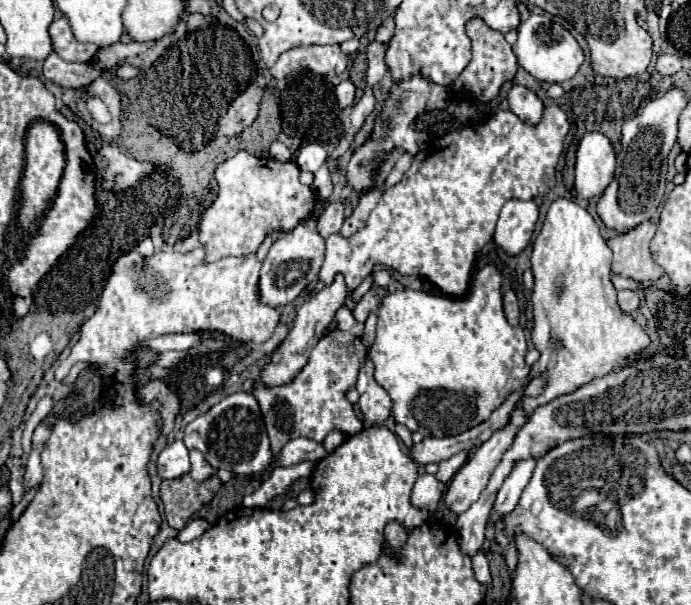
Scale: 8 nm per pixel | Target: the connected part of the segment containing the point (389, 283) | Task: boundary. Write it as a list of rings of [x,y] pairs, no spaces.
[[[387,268],[375,270],[373,272],[373,282],[379,284],[379,286],[383,286],[383,288],[395,288],[397,286],[397,282],[391,278],[391,270],[387,270]]]

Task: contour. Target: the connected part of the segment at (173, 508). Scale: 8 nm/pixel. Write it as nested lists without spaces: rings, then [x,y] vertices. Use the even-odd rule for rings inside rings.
[[[189,474],[175,480],[163,480],[161,498],[165,502],[165,516],[169,526],[183,530],[191,516],[215,496],[219,486],[221,482],[217,476],[211,476],[205,482],[195,482]]]

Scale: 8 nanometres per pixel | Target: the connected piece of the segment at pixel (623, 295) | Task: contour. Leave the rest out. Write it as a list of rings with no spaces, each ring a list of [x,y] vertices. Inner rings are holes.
[[[621,290],[619,294],[617,294],[617,304],[619,304],[619,308],[623,310],[623,312],[633,312],[633,310],[637,310],[639,308],[639,296],[637,296],[637,292],[633,292],[633,290]]]

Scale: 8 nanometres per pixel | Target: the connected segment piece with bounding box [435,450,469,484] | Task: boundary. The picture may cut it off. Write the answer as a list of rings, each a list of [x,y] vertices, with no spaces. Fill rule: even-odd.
[[[463,450],[463,452],[459,452],[459,454],[451,456],[449,460],[439,462],[439,472],[435,474],[435,476],[437,476],[437,480],[439,480],[439,482],[443,482],[443,484],[447,484],[447,482],[455,476],[455,472],[465,464],[467,456],[469,456],[469,452],[467,452],[467,450]]]

